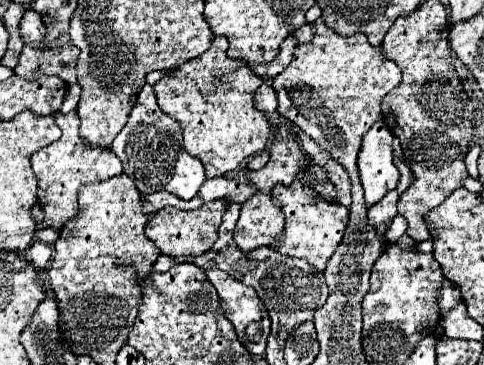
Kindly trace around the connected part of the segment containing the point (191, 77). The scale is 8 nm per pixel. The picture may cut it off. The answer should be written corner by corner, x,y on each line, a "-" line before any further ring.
216,36
210,50
176,68
170,78
162,78
154,84
162,112
178,120
184,136
184,150
200,158
206,178
218,178
236,170
244,158
262,152
272,138
272,128
264,112
258,112
252,100
264,80
256,76
246,62
230,60
226,48
228,40

